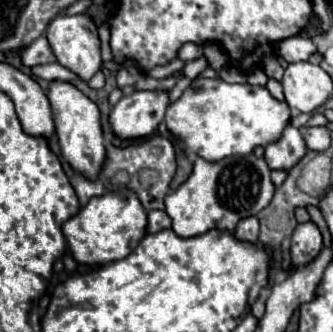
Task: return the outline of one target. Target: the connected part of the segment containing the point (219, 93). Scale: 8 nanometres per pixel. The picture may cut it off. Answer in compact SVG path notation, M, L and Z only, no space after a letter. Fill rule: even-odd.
M197 78L183 96L167 108L165 124L177 134L185 152L195 152L205 160L223 160L235 154L251 154L255 146L277 140L291 120L285 102L275 100L267 88L251 84L227 84L221 78Z

